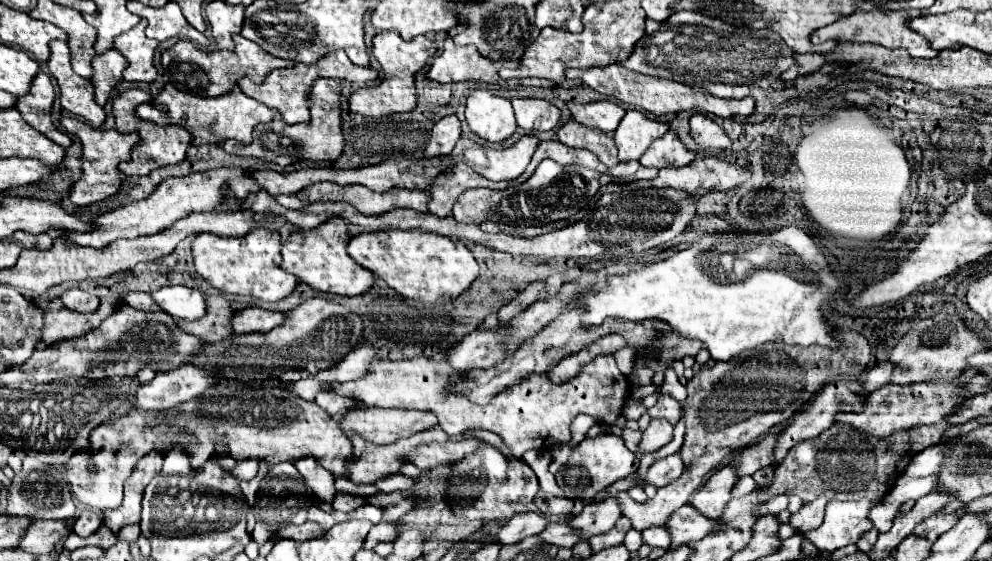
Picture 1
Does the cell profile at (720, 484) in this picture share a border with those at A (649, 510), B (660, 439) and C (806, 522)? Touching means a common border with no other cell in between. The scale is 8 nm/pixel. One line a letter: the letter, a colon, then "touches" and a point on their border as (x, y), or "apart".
A: touches (692, 494)
B: apart
C: apart

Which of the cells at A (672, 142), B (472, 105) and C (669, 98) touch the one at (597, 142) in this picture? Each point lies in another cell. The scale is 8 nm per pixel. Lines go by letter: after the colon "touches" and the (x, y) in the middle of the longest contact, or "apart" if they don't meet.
A: apart
B: apart
C: apart

